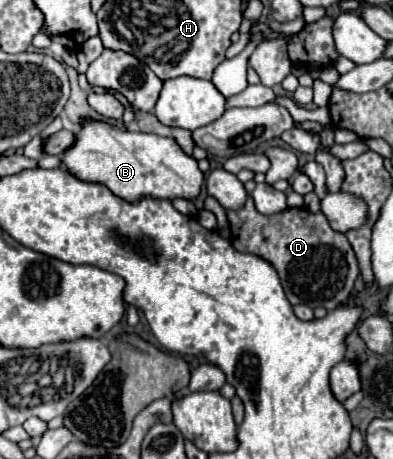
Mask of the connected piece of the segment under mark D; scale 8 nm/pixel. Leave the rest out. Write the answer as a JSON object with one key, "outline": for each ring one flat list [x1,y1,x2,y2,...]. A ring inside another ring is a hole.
{"outline":[[248,199,242,209,228,211,228,221,230,221,230,231,232,231,232,245,242,253,252,253,252,255,258,255,258,257,266,259,268,263,272,263,282,279,286,297,292,305,304,303,312,309,324,307,324,309,332,311,332,309,340,307,352,293,354,283,358,279,358,263,354,257,354,251,352,251,346,235,338,235,336,231,332,231,322,213,310,213,306,209,286,209,278,215,266,217,266,215,260,215,254,209,252,199]]}

